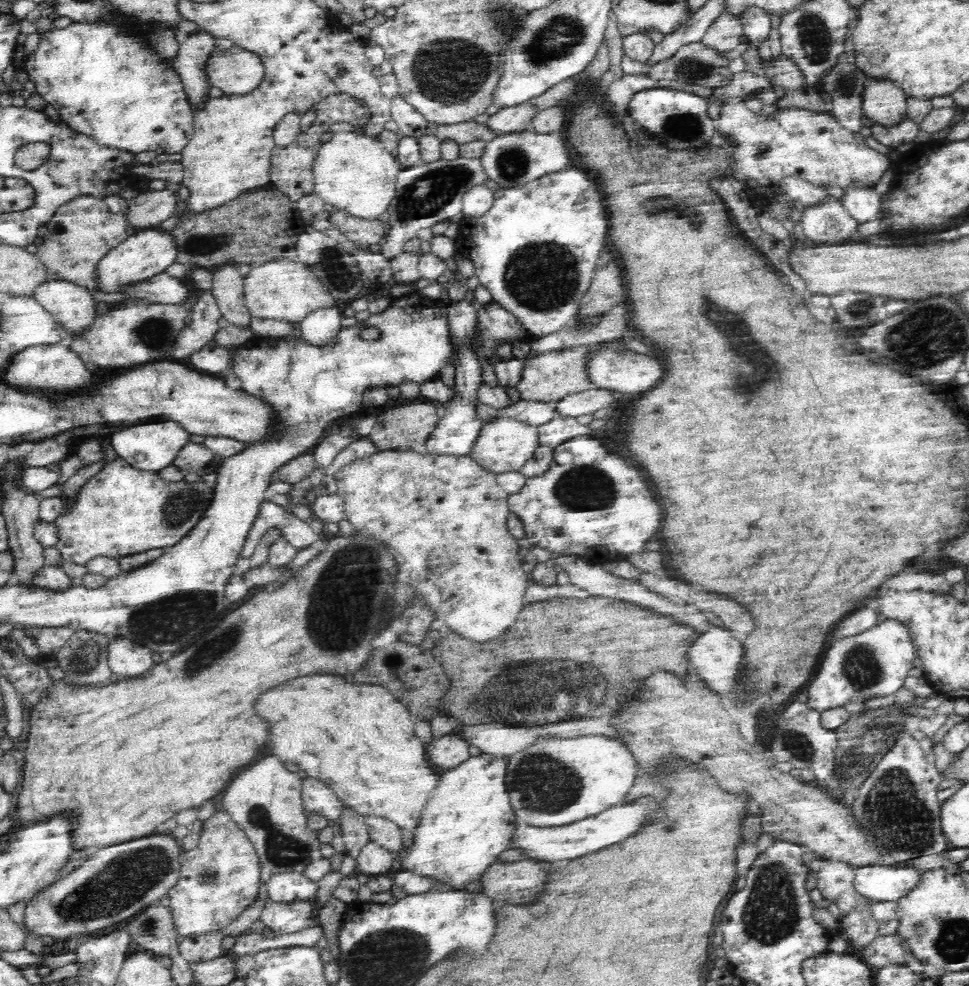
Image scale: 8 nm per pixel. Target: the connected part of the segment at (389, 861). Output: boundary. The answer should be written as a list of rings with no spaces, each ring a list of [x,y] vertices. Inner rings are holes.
[[[368,841],[362,846],[356,860],[356,871],[366,875],[392,874],[399,853],[392,852],[375,842]]]

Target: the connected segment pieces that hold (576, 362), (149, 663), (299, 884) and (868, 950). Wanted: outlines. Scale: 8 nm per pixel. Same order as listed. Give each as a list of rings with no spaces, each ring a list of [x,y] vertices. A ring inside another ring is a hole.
[[[586,345],[530,352],[526,360],[521,361],[520,378],[513,384],[514,390],[518,392],[518,398],[532,402],[556,402],[568,393],[592,388],[585,377],[585,356],[588,356]]]
[[[111,637],[105,645],[108,665],[119,678],[139,675],[154,666],[152,652],[124,637]]]
[[[296,871],[272,873],[265,885],[269,899],[278,902],[311,901],[316,888],[314,882],[310,882],[303,873]]]
[[[898,934],[876,937],[870,944],[857,950],[856,956],[871,968],[878,968],[892,961],[904,960],[904,951],[898,941]]]

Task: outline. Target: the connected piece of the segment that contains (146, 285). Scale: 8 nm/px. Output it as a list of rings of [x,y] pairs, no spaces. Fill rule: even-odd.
[[[162,272],[142,284],[136,284],[134,288],[128,288],[124,293],[130,300],[142,299],[160,306],[182,306],[188,302],[192,292],[182,279]]]

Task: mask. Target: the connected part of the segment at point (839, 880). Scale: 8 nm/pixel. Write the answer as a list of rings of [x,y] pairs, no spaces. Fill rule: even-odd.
[[[844,860],[825,861],[819,872],[817,888],[823,897],[834,899],[842,893],[853,891],[855,866]]]

